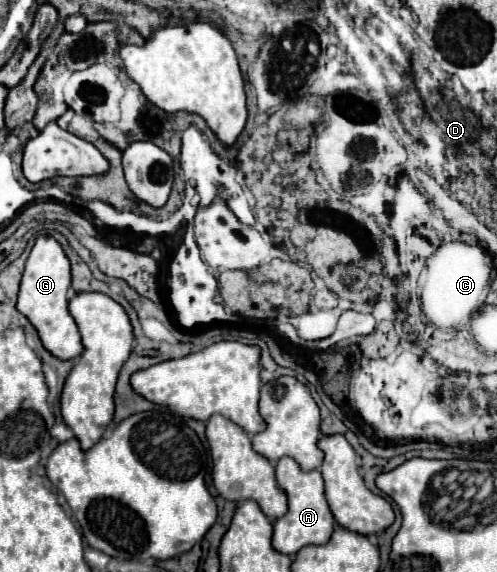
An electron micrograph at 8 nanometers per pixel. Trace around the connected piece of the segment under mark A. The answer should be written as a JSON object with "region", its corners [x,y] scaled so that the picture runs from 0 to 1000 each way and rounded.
{"region":[[[567,799],[555,809],[555,844],[579,869],[579,893],[551,911],[547,956],[571,970],[592,970],[616,953],[644,953],[664,942],[672,904],[652,869],[652,841],[640,823],[608,823],[584,799]]]}

